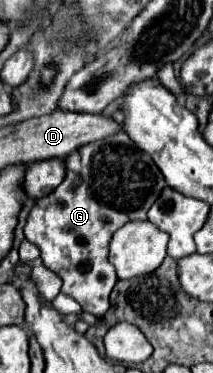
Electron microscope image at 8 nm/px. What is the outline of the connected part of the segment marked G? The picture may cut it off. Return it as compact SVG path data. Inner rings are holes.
M118 132L106 140L86 144L76 152L68 154L64 182L54 188L54 192L36 202L24 226L26 240L38 246L42 262L62 278L62 292L72 296L84 312L90 312L94 316L104 316L108 312L108 296L118 280L114 266L108 260L108 246L112 234L130 220L146 220L146 212L158 200L164 184L164 176L154 164L154 160L144 150L140 150L126 136L126 132Z

